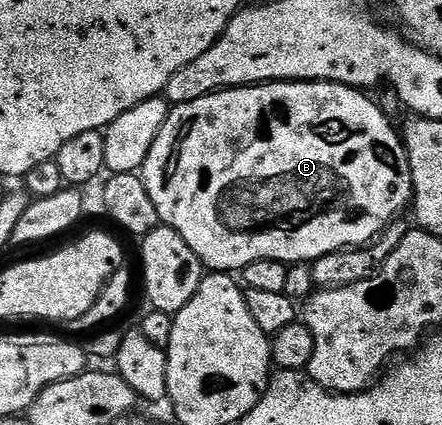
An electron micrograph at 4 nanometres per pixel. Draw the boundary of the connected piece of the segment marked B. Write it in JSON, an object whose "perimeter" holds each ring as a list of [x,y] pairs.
{"perimeter":[[[270,81],[263,85],[245,85],[243,87],[225,87],[214,93],[207,93],[205,97],[194,99],[185,105],[175,106],[169,112],[166,123],[162,127],[162,131],[158,131],[158,139],[154,139],[154,147],[150,147],[150,155],[146,155],[146,163],[142,170],[142,176],[146,183],[146,191],[150,191],[150,200],[154,203],[154,207],[158,207],[158,215],[161,222],[167,228],[178,231],[178,235],[182,235],[182,239],[186,239],[186,243],[190,247],[190,251],[194,251],[194,255],[198,255],[200,262],[209,270],[218,273],[231,274],[233,271],[243,271],[250,263],[258,263],[258,259],[274,259],[285,263],[311,263],[316,261],[322,255],[330,255],[347,251],[349,249],[359,249],[365,245],[372,244],[393,221],[401,216],[400,212],[406,210],[412,203],[412,176],[410,175],[410,163],[408,162],[408,152],[404,149],[404,143],[401,134],[392,126],[392,121],[371,101],[367,92],[359,89],[352,89],[348,85],[336,85],[332,81]]]}

